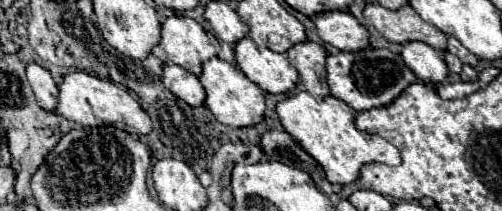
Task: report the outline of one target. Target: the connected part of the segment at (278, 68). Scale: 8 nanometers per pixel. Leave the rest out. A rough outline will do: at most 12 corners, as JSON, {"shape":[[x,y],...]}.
{"shape":[[242,38],[240,70],[264,92],[284,94],[300,82],[286,54]]}

